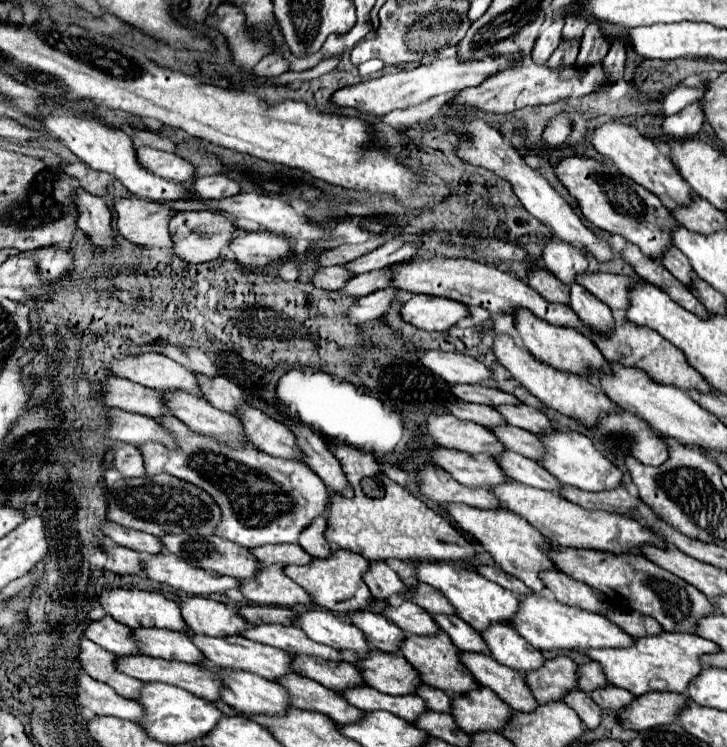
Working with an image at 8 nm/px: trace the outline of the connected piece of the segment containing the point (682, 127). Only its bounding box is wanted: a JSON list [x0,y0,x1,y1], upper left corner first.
[661,104,703,140]

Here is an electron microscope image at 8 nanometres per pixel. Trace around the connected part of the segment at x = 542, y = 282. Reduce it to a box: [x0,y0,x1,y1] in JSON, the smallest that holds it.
[527,266,569,304]

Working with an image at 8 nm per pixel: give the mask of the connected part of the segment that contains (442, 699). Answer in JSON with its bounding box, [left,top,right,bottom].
[419,684,451,712]

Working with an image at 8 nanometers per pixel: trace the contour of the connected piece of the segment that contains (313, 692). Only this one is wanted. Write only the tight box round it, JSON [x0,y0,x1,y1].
[283,676,365,724]

